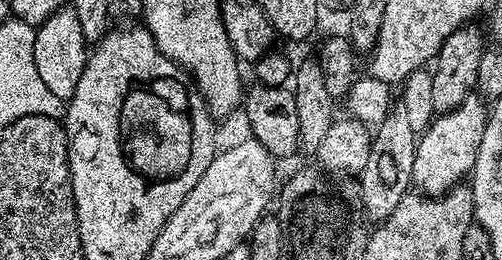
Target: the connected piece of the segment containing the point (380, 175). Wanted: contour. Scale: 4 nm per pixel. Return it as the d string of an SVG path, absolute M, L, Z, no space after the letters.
M393 109L388 112L386 121L374 128L372 136L372 156L366 161L366 169L359 172L360 203L365 220L380 224L394 209L398 209L398 201L409 194L414 173L414 153L418 133L410 129L410 124L403 109Z

